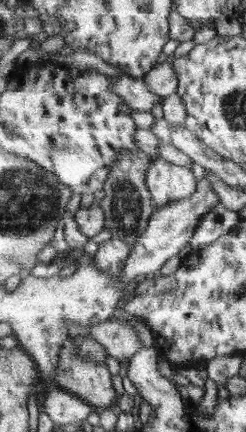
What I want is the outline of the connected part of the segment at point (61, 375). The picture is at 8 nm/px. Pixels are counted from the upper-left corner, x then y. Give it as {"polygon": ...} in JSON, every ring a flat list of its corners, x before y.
{"polygon":[[70,338,59,349,56,379,63,390,75,394,96,411,116,406,118,396,106,364,94,364,77,355,77,344]]}

